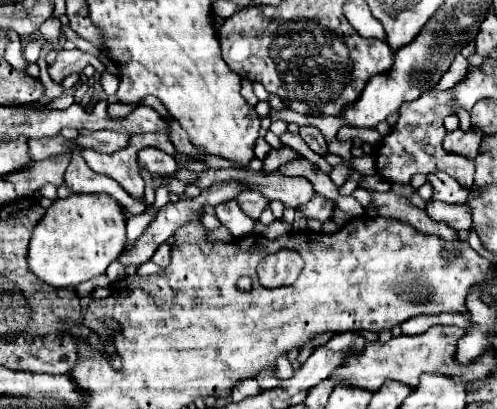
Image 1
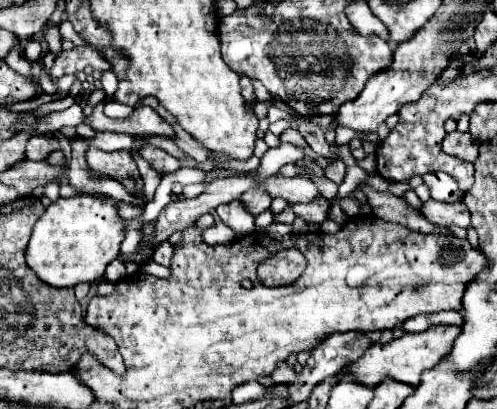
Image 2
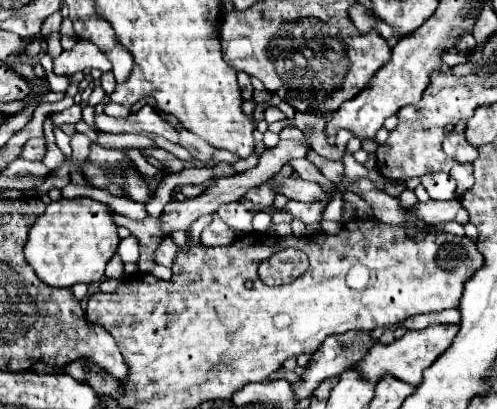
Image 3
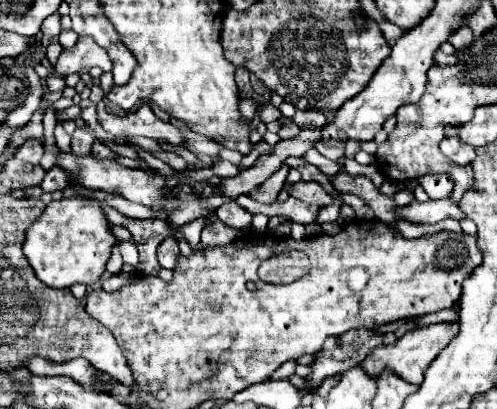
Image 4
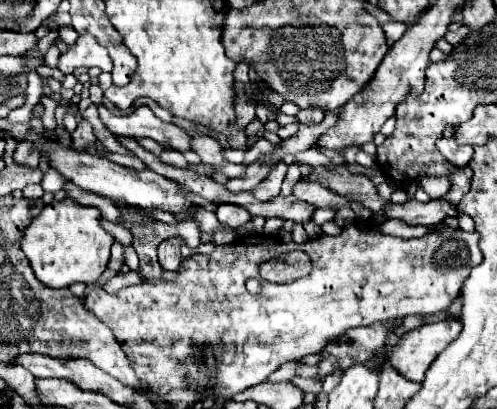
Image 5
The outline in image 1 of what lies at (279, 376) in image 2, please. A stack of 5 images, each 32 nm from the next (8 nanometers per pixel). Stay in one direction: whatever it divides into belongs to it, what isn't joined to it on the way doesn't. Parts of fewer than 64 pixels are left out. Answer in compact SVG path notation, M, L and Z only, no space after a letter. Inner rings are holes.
M280 356L280 360L276 360L276 366L278 366L278 380L280 380L280 382L286 380L286 378L290 378L292 372L294 372L294 368L292 368L292 364L288 362L286 356Z

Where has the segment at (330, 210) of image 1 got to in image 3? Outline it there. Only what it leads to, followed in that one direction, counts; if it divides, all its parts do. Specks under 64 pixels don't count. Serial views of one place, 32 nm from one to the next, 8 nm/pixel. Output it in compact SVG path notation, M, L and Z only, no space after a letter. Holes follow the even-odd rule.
M288 202L284 210L292 212L292 216L302 220L304 224L318 224L318 222L322 222L324 208L326 208L326 202L310 202L310 204Z

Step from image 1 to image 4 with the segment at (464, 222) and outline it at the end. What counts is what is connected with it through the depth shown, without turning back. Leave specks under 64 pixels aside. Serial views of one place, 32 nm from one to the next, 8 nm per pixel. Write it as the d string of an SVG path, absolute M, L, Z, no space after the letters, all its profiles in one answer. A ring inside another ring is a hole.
M428 200L428 202L414 202L410 206L398 208L398 214L404 216L408 222L414 224L436 224L446 218L464 220L464 212L454 200Z

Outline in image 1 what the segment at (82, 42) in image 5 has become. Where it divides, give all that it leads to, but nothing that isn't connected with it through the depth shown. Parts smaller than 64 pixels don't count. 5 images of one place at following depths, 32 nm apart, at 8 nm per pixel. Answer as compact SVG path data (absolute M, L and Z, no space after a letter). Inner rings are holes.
M74 48L74 50L60 50L58 58L50 66L50 78L60 84L66 76L70 76L74 72L80 74L86 66L94 66L96 72L100 72L100 74L106 70L106 66L92 54L86 54L86 52L78 50L78 48Z

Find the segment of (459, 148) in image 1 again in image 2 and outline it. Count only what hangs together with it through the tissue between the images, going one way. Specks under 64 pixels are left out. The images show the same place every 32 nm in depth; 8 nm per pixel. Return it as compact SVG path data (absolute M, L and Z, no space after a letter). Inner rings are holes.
M454 130L446 134L442 146L446 154L458 156L460 160L466 160L466 162L474 162L478 156L478 144L472 144L472 136L468 136L468 132L464 134L464 132Z

